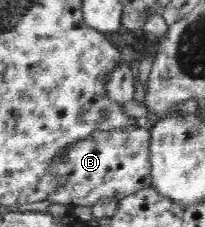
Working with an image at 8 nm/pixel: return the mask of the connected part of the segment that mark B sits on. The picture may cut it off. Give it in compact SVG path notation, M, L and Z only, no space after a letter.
M136 126L131 131L116 131L116 133L105 134L98 129L92 132L90 138L86 138L73 146L64 158L56 159L54 171L60 173L70 172L67 183L55 195L50 197L49 202L61 203L69 208L77 206L92 207L96 201L104 199L104 197L114 197L122 200L130 195L138 193L138 191L150 188L152 186L152 172L150 161L150 141L151 133L145 127Z

